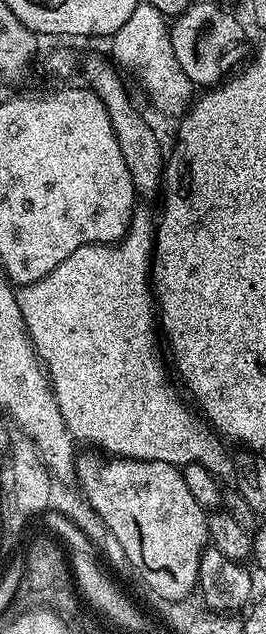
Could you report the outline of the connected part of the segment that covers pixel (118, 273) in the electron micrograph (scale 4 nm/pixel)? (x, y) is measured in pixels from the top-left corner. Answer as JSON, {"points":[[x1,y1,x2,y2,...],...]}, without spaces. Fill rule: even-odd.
{"points":[[141,211,134,212,133,220,129,223,129,231,120,241,112,245,84,245,79,251,71,251,55,271,51,271,43,279,34,281,31,285,22,285,16,290,17,302,25,320,25,331,29,340,33,342,38,358,47,370,53,394,59,403,59,411,67,423,69,433,78,442,86,441,89,445,97,445,107,451,106,454,116,457,127,457,137,461,167,462,168,465,184,467,189,464,204,465,216,477,223,477,227,469,233,465,232,457,221,444,217,443,216,436,208,437,201,430,202,422,189,414,189,409,177,398,177,393,171,386,165,385,165,369,157,358,157,341,153,338,153,325,155,329,155,297,151,292,151,266,153,264,153,243,155,240,155,225,149,217]]}

